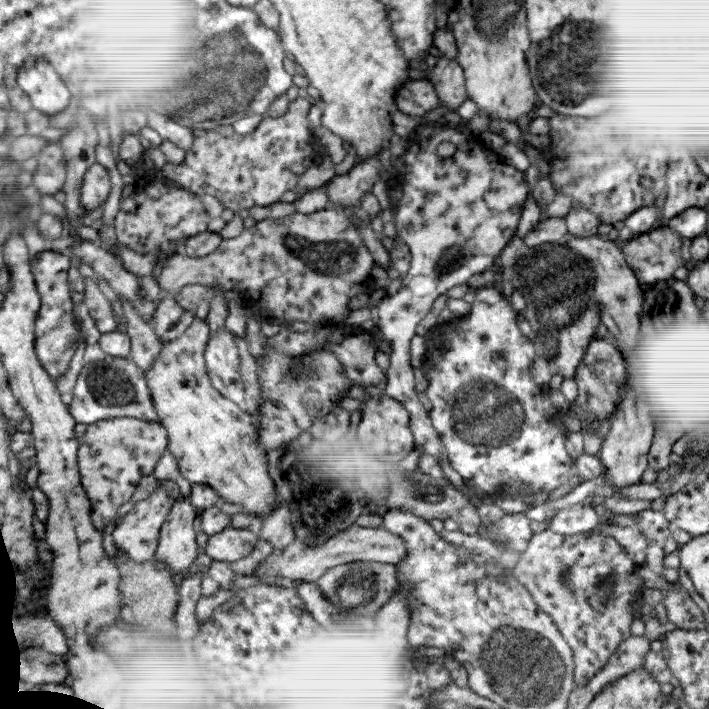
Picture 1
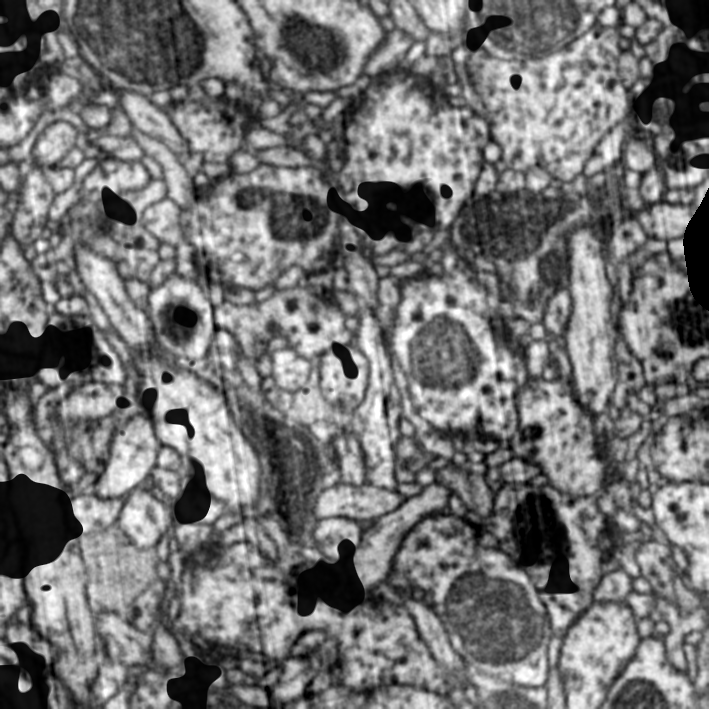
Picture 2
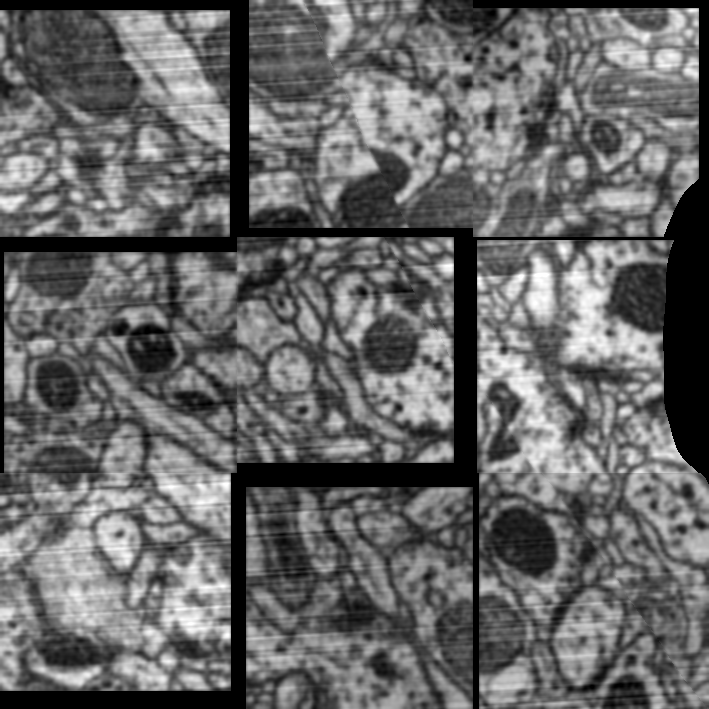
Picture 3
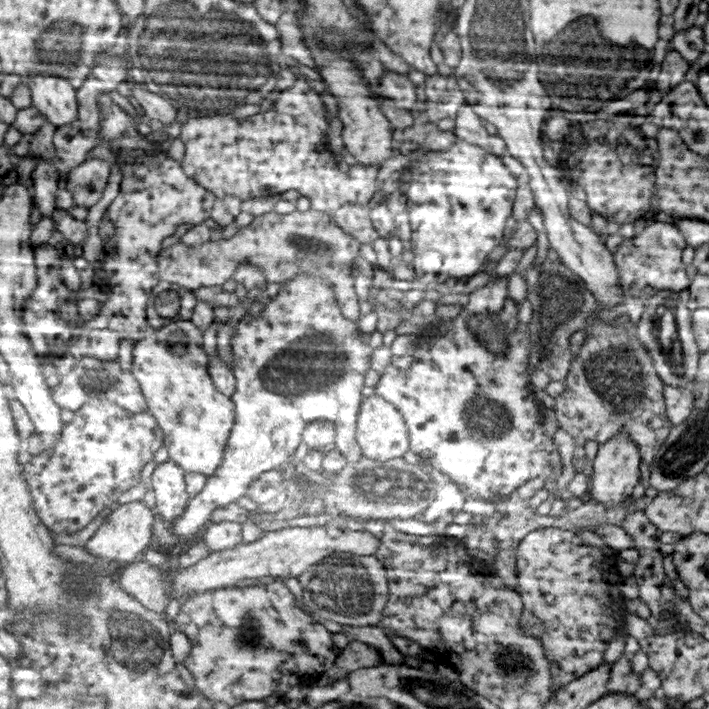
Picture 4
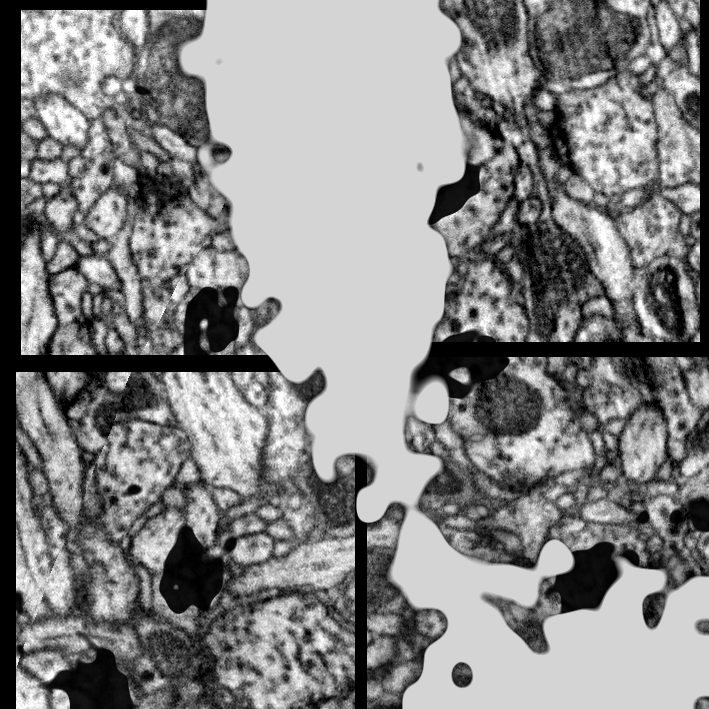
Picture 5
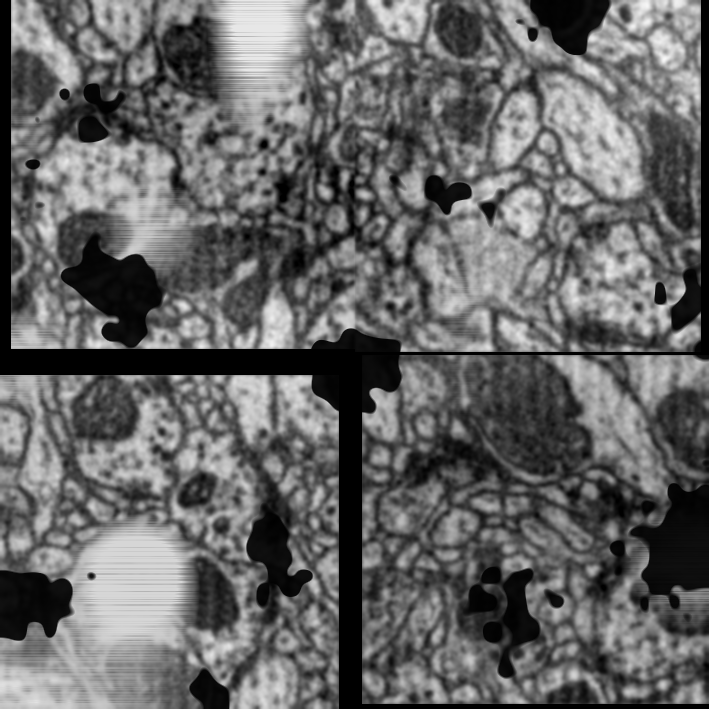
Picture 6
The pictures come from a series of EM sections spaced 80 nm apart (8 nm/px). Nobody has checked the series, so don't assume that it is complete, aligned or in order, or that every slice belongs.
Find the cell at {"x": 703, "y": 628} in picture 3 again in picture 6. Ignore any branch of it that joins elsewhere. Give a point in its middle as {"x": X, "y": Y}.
{"x": 220, "y": 498}

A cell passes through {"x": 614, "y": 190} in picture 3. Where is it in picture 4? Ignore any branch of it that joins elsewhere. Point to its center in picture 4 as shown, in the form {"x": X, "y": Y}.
{"x": 705, "y": 290}

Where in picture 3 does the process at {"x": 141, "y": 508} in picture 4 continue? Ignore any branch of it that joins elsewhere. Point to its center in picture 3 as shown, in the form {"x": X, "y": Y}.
{"x": 120, "y": 470}

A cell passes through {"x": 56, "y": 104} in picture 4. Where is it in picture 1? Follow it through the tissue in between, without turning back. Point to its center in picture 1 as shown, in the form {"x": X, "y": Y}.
{"x": 48, "y": 91}

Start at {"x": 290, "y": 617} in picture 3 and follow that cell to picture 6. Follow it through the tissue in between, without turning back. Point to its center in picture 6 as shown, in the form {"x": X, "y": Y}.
{"x": 651, "y": 241}

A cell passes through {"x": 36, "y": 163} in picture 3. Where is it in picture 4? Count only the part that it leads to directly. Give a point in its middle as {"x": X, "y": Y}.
{"x": 86, "y": 184}

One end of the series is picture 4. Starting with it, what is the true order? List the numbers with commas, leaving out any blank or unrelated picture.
4, 5, 1, 2, 6, 3

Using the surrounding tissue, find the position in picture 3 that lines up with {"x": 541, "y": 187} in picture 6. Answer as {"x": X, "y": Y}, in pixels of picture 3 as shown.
{"x": 132, "y": 508}

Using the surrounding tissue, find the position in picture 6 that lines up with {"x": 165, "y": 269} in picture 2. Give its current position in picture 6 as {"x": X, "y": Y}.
{"x": 560, "y": 660}

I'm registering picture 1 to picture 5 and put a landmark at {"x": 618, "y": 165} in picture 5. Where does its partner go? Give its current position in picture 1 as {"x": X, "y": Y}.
{"x": 621, "y": 191}

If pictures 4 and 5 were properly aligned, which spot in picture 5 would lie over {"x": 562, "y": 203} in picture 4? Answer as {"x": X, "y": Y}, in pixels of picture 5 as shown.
{"x": 560, "y": 176}

